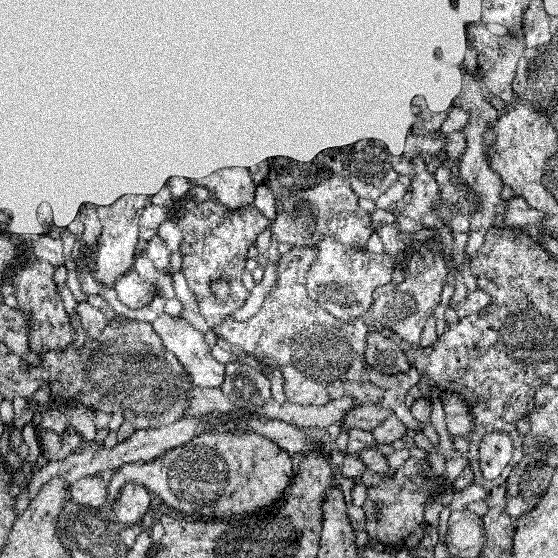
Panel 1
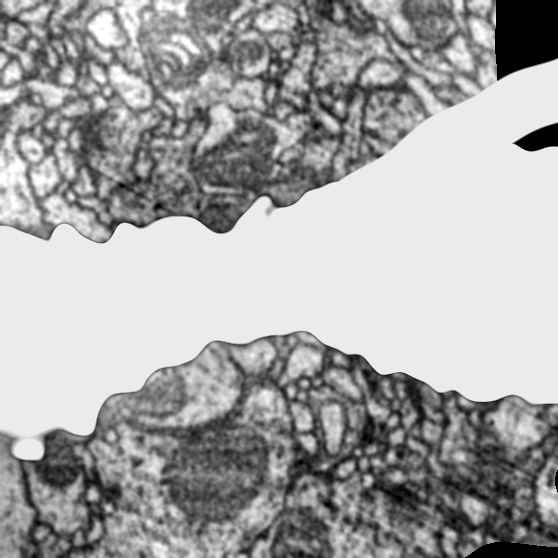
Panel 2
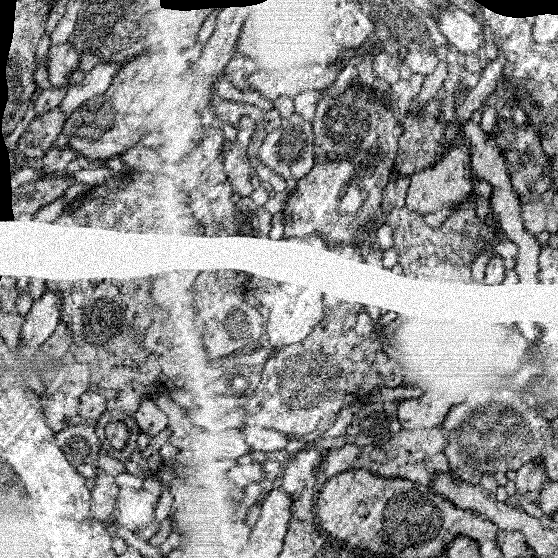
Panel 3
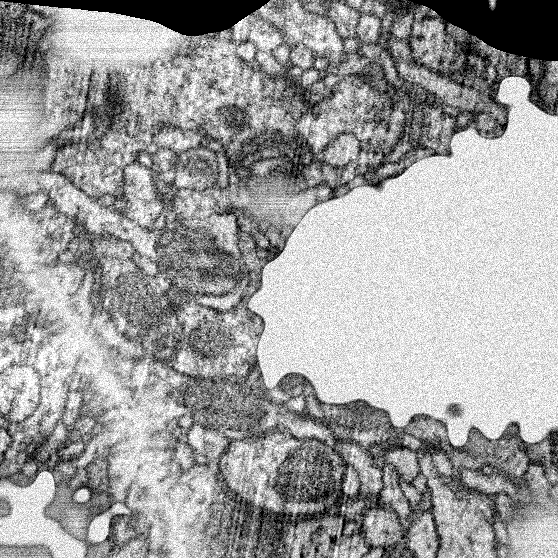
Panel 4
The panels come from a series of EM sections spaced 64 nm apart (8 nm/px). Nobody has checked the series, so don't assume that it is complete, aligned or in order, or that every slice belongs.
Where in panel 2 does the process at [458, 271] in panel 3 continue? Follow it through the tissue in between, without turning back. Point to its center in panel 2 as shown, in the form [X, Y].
[112, 145]

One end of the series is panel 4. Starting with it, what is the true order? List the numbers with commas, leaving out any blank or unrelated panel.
4, 2, 1, 3

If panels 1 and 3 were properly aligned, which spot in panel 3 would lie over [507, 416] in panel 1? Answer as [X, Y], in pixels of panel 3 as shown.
[111, 399]

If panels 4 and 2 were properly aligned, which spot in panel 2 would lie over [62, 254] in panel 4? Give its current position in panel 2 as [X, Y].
[370, 148]

